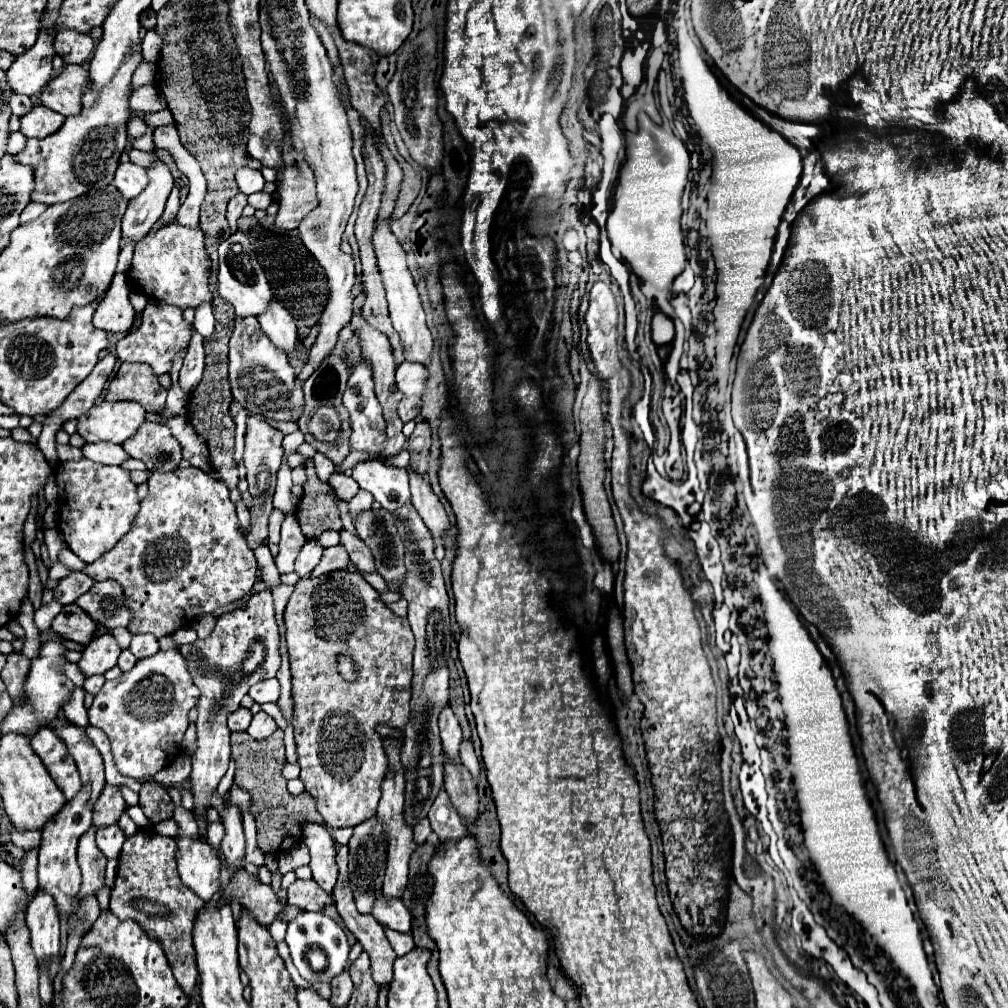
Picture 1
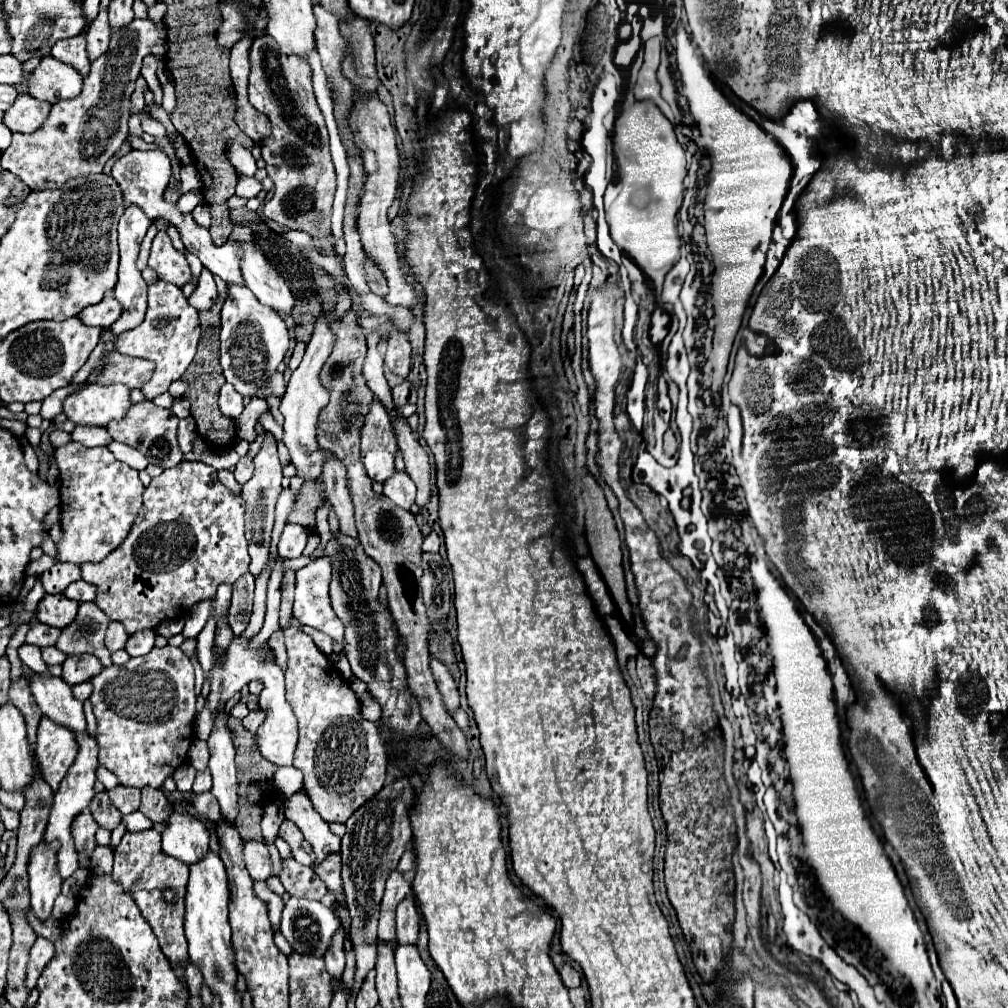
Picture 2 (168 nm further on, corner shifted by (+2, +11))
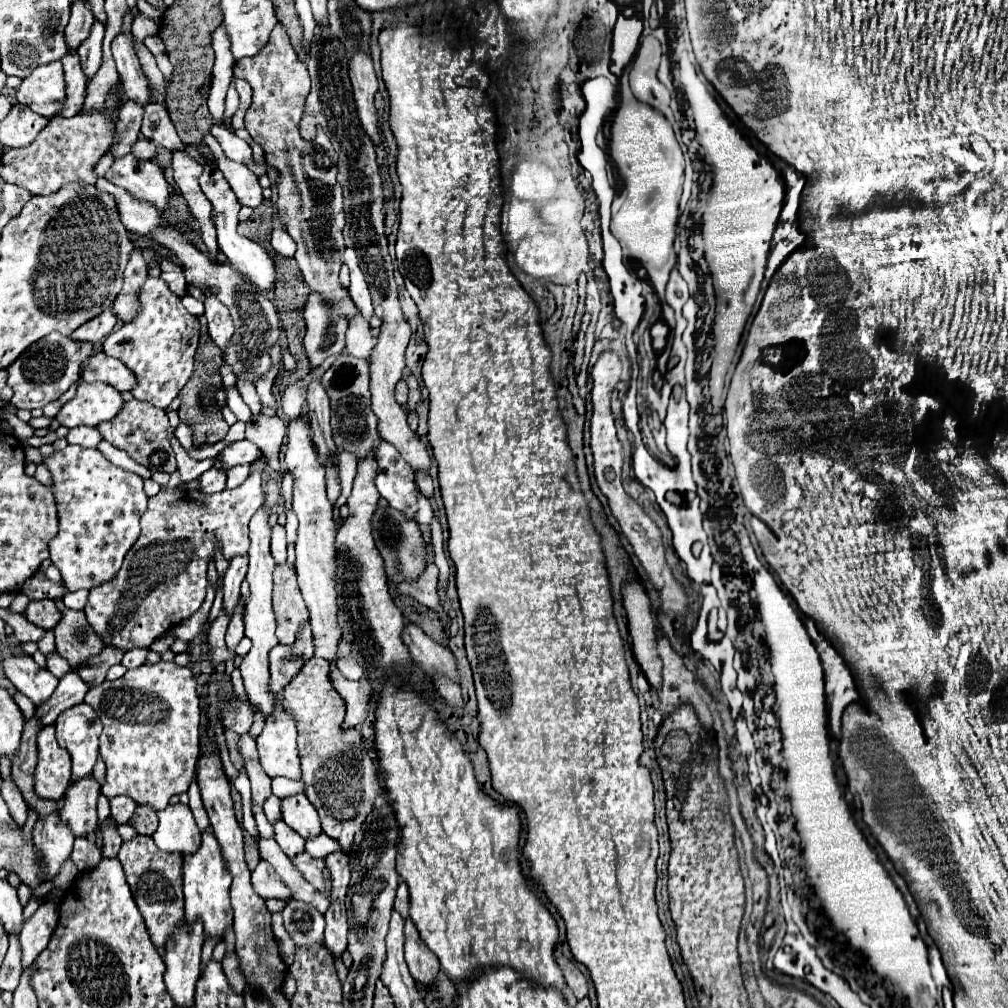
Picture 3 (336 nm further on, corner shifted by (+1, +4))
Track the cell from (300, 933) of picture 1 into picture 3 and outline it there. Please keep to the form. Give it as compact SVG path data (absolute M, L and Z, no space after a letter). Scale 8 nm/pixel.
M289 900L283 910L283 918L285 918L285 930L289 932L289 936L297 946L323 942L325 918L313 906L299 900Z

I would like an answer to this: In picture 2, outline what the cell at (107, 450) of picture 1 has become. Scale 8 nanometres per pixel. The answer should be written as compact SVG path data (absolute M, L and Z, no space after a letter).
M78 425L72 431L72 439L86 445L86 447L98 447L98 445L108 445L112 441L110 433L104 427L82 427Z

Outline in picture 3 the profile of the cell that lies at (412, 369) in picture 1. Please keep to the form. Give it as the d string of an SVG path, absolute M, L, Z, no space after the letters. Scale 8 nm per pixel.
M283 228L281 230L273 230L271 244L273 244L273 248L275 248L277 254L289 256L289 258L295 254L295 248L297 248L297 244L291 240L291 236Z

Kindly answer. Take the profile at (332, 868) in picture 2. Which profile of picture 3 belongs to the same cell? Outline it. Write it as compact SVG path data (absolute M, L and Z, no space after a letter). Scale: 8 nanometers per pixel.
M301 852L299 856L293 858L293 864L303 874L303 878L309 880L309 884L313 884L319 892L331 888L331 876L327 872L325 860L319 860L309 856L307 852Z

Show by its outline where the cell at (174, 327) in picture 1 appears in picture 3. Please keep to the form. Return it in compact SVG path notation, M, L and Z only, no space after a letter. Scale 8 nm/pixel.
M147 278L139 288L139 314L117 328L103 342L107 356L119 358L137 378L131 394L137 400L167 408L193 372L193 356L199 342L199 320L189 314L161 278Z

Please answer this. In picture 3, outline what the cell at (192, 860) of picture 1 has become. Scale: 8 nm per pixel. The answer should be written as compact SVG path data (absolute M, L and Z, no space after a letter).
M171 804L165 810L157 812L159 826L153 834L153 840L163 852L195 852L199 848L201 830L197 828L189 806Z

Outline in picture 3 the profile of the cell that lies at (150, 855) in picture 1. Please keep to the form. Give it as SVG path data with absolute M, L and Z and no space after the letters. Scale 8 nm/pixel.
M135 836L133 840L123 842L119 850L119 862L123 866L127 884L133 892L133 898L145 918L151 942L161 950L169 936L179 928L185 920L183 916L183 876L181 866L183 858L179 854L163 852L155 846L153 838L149 836Z

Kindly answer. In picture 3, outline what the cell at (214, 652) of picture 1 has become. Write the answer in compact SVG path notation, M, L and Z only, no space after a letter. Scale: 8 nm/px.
M279 698L275 702L275 716L267 718L261 736L256 738L256 745L261 766L271 778L285 776L301 780L295 720L283 710Z

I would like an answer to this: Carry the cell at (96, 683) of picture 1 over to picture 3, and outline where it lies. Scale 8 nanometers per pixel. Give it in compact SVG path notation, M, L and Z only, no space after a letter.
M85 702L77 704L59 714L55 728L59 746L69 750L73 758L73 780L89 776L99 756L101 720L97 712Z

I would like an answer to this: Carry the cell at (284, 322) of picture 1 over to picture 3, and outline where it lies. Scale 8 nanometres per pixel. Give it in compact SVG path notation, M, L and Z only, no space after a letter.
M207 166L207 168L203 168L203 174L199 178L199 186L201 186L203 194L209 198L209 202L213 204L213 214L215 214L213 220L215 220L215 228L217 228L217 244L219 244L219 250L259 290L273 290L275 288L275 266L273 266L273 260L269 258L269 254L259 244L255 244L249 238L243 238L243 236L237 234L237 224L239 224L237 214L241 210L241 204L237 202L237 196L231 190L231 186L225 180L225 176L219 172L217 166Z

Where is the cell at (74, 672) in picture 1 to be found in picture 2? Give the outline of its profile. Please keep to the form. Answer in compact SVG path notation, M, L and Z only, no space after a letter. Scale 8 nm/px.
M42 647L42 659L46 665L62 665L66 655L56 647Z

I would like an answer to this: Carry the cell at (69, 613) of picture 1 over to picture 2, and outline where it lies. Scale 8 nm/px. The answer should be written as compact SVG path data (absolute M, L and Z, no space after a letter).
M44 595L44 601L38 603L38 621L50 627L64 629L74 621L78 613L78 601L70 601L66 595Z

